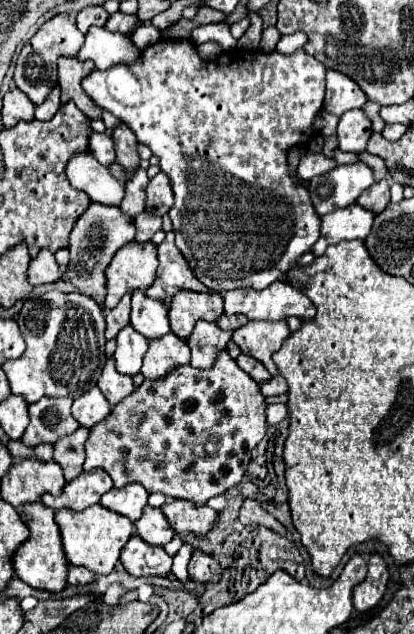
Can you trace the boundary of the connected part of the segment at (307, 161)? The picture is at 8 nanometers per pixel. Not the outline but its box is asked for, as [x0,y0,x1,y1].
[298,152,338,180]

